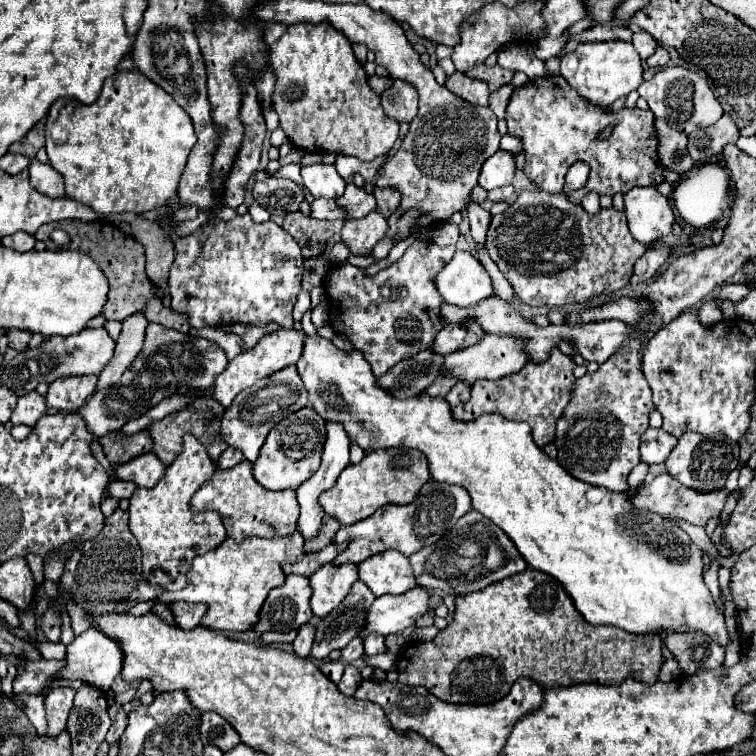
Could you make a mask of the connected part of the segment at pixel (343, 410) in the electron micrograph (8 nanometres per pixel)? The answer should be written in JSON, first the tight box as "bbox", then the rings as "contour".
{"bbox":[296,334,728,644],"contour":[[[318,334],[306,338],[304,354],[296,366],[308,392],[310,408],[326,422],[342,424],[348,438],[362,450],[404,446],[424,452],[432,478],[466,488],[472,498],[472,508],[508,534],[530,568],[542,570],[564,584],[564,590],[572,596],[574,606],[586,622],[594,626],[618,626],[632,634],[702,630],[708,632],[716,644],[728,644],[724,616],[718,614],[712,594],[702,580],[702,550],[688,534],[674,522],[666,522],[652,512],[632,510],[626,494],[590,486],[570,476],[554,458],[536,446],[526,422],[510,422],[500,414],[484,414],[476,420],[460,422],[454,420],[446,398],[426,392],[398,400],[386,388],[378,386],[378,378],[362,352],[344,352]]]}

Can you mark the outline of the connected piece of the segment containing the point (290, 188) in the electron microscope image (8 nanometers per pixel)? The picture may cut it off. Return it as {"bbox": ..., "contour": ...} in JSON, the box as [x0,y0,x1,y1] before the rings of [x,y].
{"bbox":[254,176,304,216],"contour":[[[270,176],[268,180],[254,184],[254,198],[272,216],[286,216],[288,212],[300,212],[304,188],[288,178]]]}

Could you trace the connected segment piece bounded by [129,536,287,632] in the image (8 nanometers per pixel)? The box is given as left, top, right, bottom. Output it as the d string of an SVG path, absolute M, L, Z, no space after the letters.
M248 536L242 542L234 542L232 538L226 538L216 550L210 550L202 556L194 558L194 564L188 572L188 584L180 592L166 592L150 602L140 602L130 608L133 616L141 616L148 613L156 602L206 602L208 612L202 618L202 624L206 624L212 630L250 630L250 624L258 620L260 606L264 604L270 588L282 586L286 580L286 574L282 572L282 558L286 558L285 538L258 538Z

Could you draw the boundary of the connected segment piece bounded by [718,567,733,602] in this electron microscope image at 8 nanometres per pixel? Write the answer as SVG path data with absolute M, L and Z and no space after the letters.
M720 567L718 570L719 587L726 595L727 599L733 602L731 589L729 587L731 573L728 569Z

